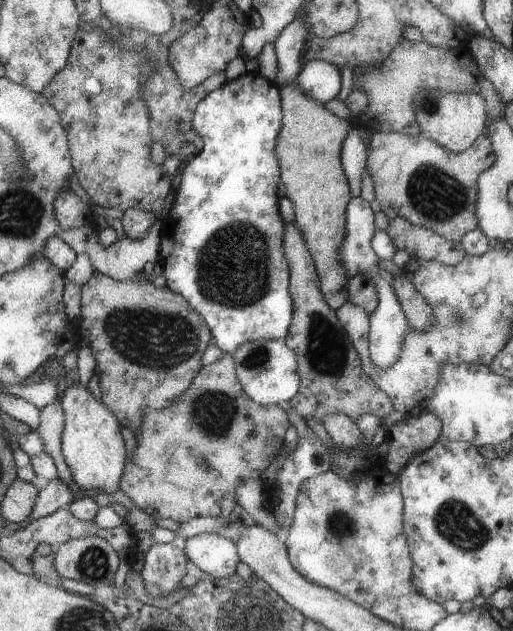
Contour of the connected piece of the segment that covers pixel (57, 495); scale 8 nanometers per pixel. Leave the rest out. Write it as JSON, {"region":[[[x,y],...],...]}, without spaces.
{"region":[[[51,477],[46,481],[46,485],[39,491],[38,501],[35,502],[35,510],[31,511],[31,518],[36,519],[61,508],[63,504],[70,504],[73,500],[73,492],[62,480]]]}

